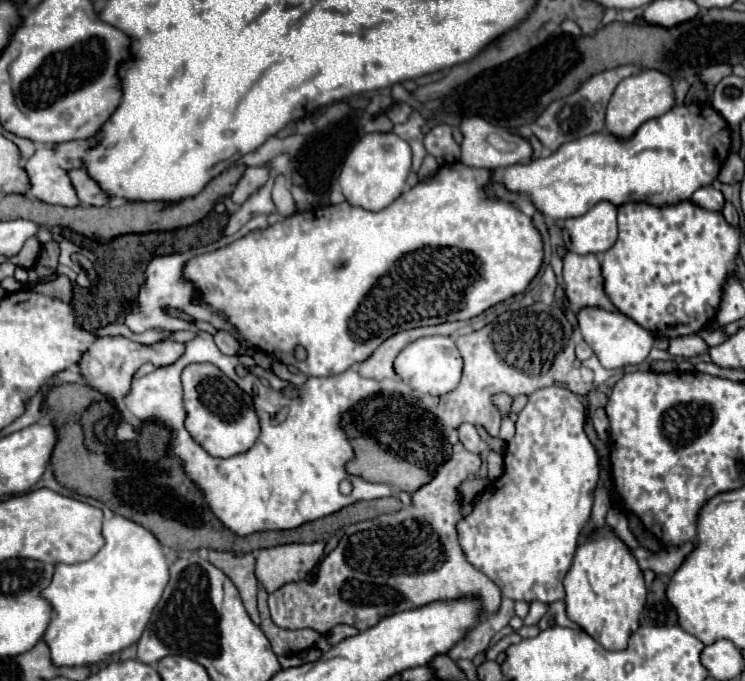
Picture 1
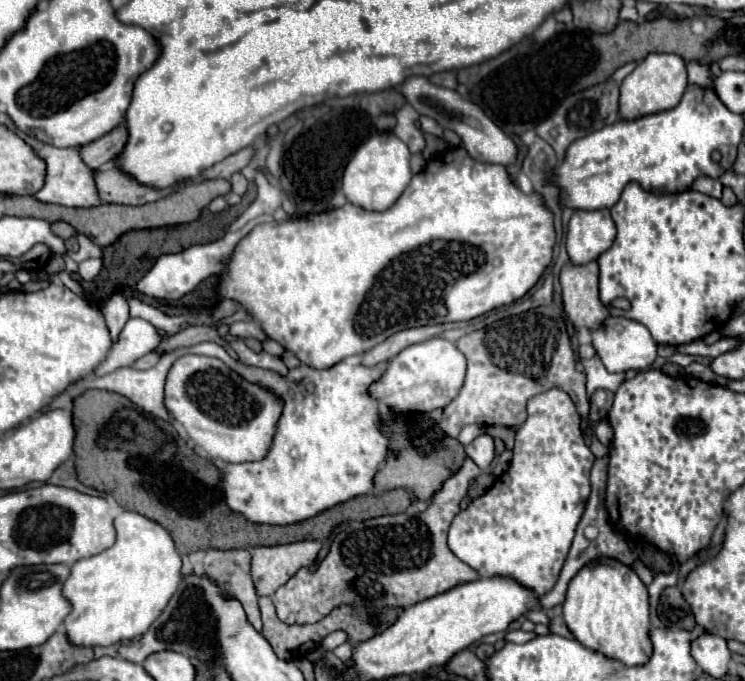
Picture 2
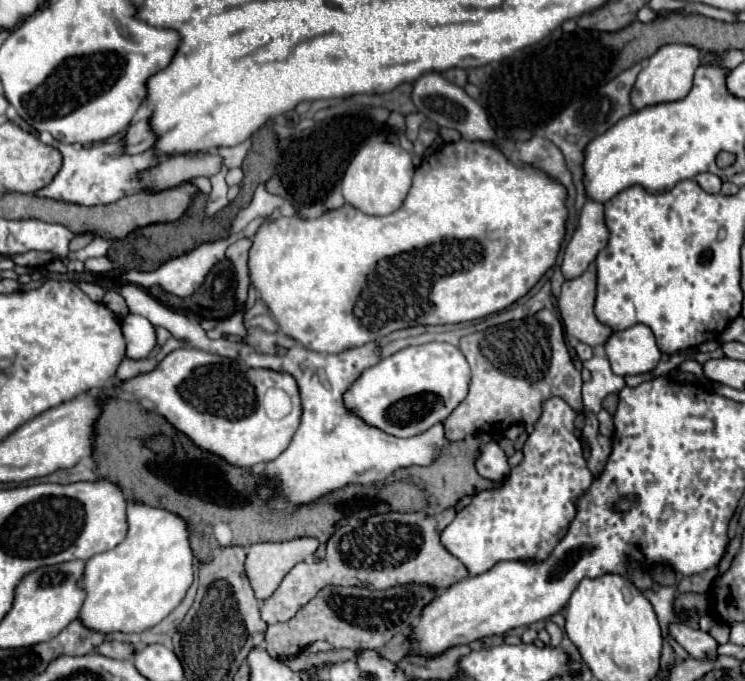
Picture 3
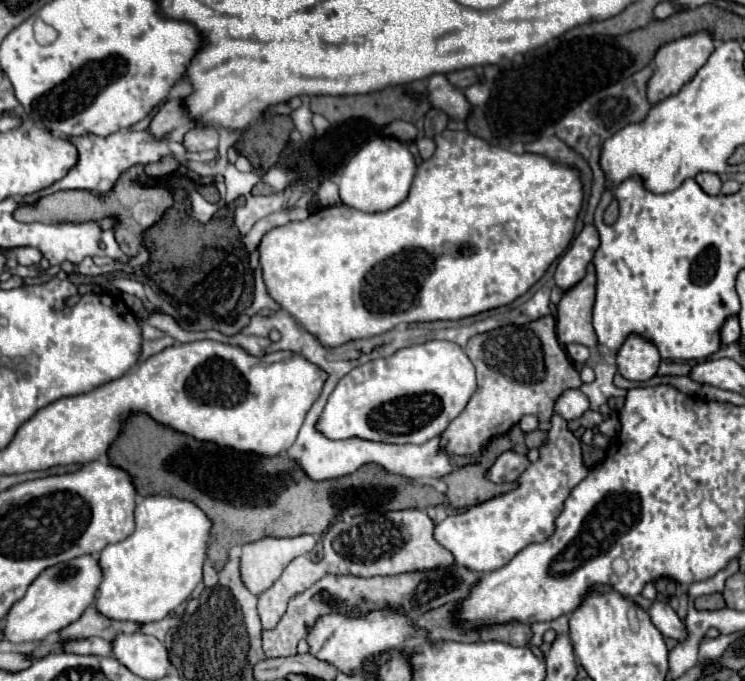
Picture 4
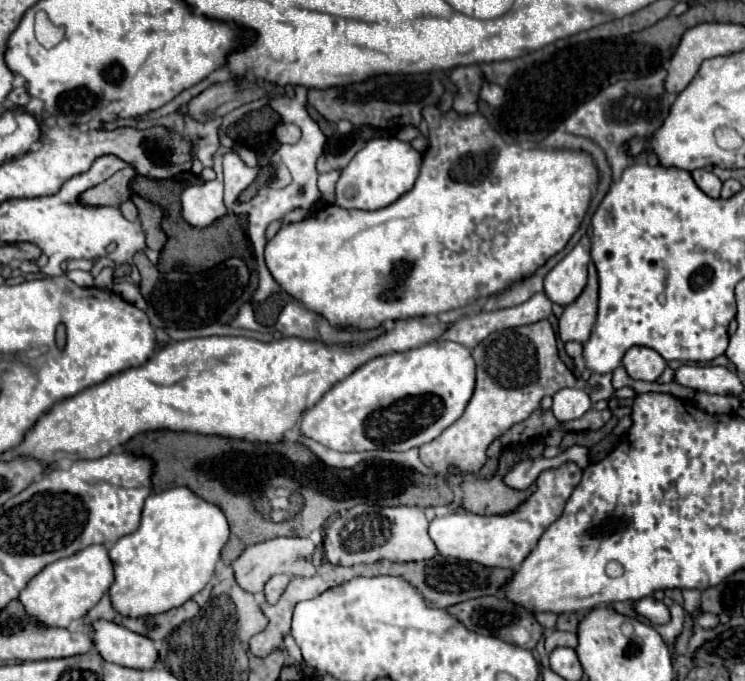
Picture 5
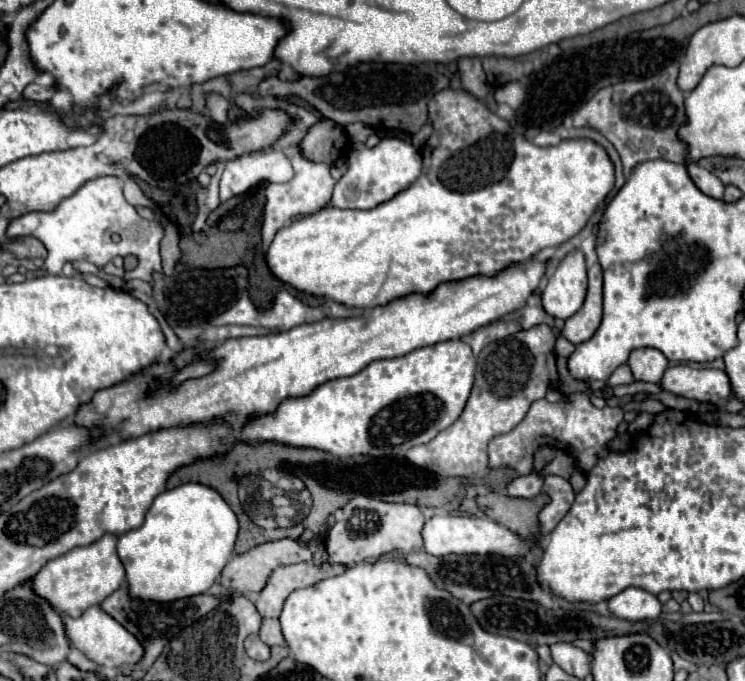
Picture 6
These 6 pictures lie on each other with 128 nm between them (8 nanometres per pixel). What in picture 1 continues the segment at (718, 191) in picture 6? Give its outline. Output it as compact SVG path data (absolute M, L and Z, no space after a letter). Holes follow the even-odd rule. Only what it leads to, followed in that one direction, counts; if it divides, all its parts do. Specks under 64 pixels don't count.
M704 186L704 188L700 188L700 190L694 192L692 202L698 204L700 208L706 208L706 210L712 210L712 212L722 212L724 196L722 196L716 188L712 188L712 186Z

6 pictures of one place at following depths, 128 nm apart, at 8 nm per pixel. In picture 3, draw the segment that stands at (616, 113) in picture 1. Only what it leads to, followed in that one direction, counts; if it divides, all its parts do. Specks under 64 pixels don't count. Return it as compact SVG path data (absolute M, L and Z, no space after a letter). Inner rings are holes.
M668 44L660 48L650 60L648 66L642 68L642 72L636 78L636 84L632 86L632 106L634 110L642 110L646 106L662 104L662 102L676 102L682 100L690 88L696 68L700 66L700 50L686 44Z

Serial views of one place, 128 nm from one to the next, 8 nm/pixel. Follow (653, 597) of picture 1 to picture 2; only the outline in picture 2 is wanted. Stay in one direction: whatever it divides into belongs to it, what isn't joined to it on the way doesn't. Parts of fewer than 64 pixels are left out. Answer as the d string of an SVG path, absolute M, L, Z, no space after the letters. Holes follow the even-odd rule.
M676 586L666 588L660 596L660 604L656 608L658 618L666 624L666 626L674 626L674 628L684 628L684 630L692 630L694 618L690 612L690 606L684 602L680 590Z

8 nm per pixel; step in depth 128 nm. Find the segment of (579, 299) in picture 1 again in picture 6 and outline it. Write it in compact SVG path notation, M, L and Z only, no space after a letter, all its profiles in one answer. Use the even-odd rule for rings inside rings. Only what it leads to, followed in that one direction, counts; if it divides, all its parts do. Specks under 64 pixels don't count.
M592 264L588 268L588 294L582 308L566 318L562 336L578 345L589 340L602 320L602 268L600 264Z

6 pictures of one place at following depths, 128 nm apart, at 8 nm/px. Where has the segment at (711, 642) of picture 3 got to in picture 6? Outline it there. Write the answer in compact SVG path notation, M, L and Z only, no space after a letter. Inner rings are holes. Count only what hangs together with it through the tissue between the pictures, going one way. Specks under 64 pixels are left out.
M626 588L618 596L608 600L610 612L624 620L656 620L662 614L658 596L640 588Z

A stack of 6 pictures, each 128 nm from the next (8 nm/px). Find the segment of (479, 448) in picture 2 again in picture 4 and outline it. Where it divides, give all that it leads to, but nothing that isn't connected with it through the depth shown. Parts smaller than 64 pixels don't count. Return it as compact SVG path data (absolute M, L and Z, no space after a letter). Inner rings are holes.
M512 450L502 452L496 458L496 462L492 464L492 468L488 468L488 480L492 480L492 482L514 482L524 472L524 468L528 464L530 462L526 460L526 456L520 456Z

